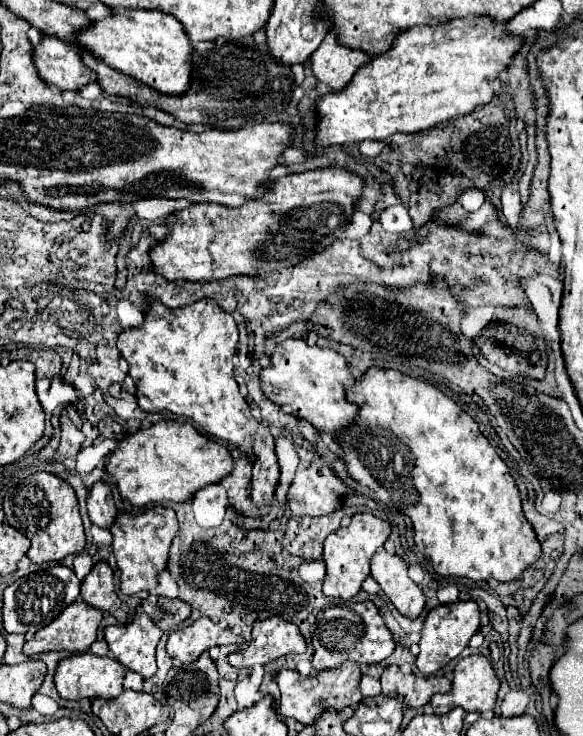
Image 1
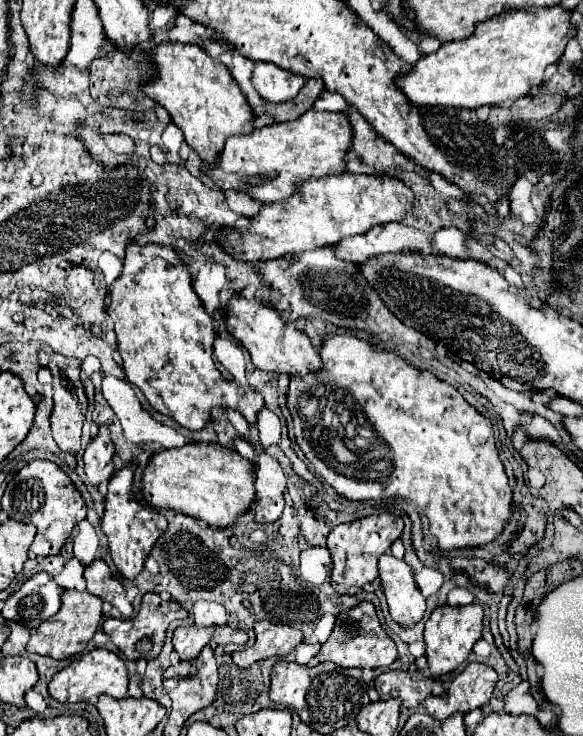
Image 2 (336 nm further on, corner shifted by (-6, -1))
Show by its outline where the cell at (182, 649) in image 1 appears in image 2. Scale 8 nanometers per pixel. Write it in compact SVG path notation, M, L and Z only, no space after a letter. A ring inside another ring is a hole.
M196 624L180 626L174 630L174 650L180 654L180 660L192 660L200 654L200 650L212 640L214 628L204 628Z

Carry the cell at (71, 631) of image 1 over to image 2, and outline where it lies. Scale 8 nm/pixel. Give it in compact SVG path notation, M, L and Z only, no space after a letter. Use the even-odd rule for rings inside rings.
M64 590L62 594L62 608L58 614L54 614L50 620L42 622L38 630L32 632L32 638L28 642L28 652L36 652L42 656L50 656L56 660L64 660L76 654L82 654L86 644L92 640L94 632L98 630L102 620L102 600L96 598L90 592L78 592L78 590Z

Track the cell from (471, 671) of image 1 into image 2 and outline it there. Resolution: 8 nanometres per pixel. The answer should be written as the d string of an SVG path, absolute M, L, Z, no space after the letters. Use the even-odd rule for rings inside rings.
M472 662L454 678L444 696L426 698L424 708L436 720L444 720L454 712L466 714L474 708L482 708L488 704L496 682L498 674L494 672L494 668L482 662Z

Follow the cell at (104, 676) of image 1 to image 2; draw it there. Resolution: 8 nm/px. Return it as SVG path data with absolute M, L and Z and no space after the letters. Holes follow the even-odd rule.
M104 648L90 650L78 658L72 660L70 666L62 668L58 674L54 674L52 682L48 684L48 692L58 702L94 702L100 694L108 694L112 698L124 698L128 688L128 670L124 660Z

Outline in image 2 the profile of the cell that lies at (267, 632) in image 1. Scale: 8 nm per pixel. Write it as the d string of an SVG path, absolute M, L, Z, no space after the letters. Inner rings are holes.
M256 622L254 624L256 632L256 644L252 648L232 652L232 660L240 668L248 668L250 664L258 660L266 660L270 656L286 656L290 654L300 642L302 642L302 632L290 626L282 624L272 624L272 622Z

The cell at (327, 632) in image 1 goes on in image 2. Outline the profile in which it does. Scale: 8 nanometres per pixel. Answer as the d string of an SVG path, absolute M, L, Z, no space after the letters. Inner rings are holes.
M360 602L358 606L344 610L336 616L336 626L330 634L330 638L322 644L322 650L318 656L314 656L308 666L316 666L320 662L334 662L342 668L380 668L390 666L398 658L396 644L386 634L386 630L380 626L376 608L372 602Z

